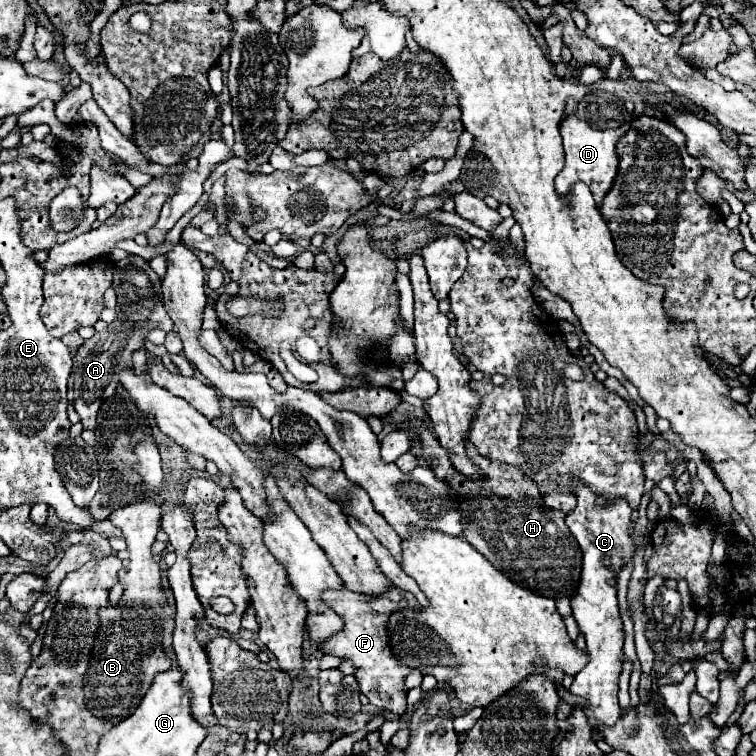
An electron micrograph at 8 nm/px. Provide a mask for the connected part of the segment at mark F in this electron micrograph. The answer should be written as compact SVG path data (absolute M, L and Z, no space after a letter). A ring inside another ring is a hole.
M349 589L327 591L323 595L323 601L327 601L327 605L331 605L345 619L345 629L341 633L337 633L335 637L331 637L331 641L327 641L323 645L323 651L345 657L347 661L351 661L353 665L359 667L355 677L359 681L361 693L367 695L371 705L375 705L379 709L387 709L395 715L407 713L405 677L411 673L411 669L407 665L403 665L399 659L395 659L395 655L391 653L387 623L389 623L391 613L403 611L407 607L421 609L421 605L417 601L413 601L411 593L403 593L403 589L391 589L379 597L359 595Z

